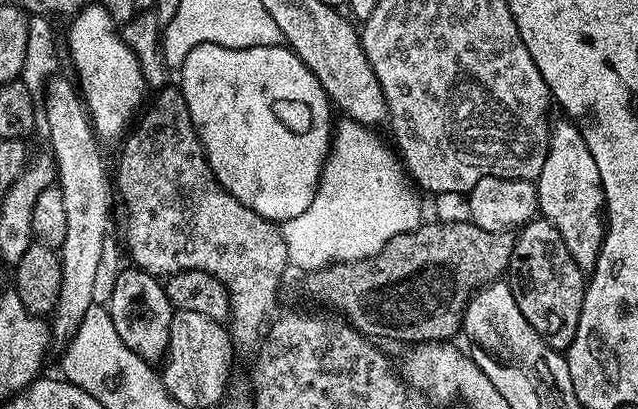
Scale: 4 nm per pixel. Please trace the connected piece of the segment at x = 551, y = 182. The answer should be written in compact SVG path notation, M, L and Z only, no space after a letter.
M568 119L553 120L549 129L549 153L543 162L543 170L539 170L537 179L537 206L540 215L550 220L563 234L563 242L567 242L567 250L571 250L571 258L583 270L592 269L594 262L599 258L601 243L605 237L605 191L599 178L599 166L595 166L595 158L591 158L591 150L587 150L583 134L577 125Z

